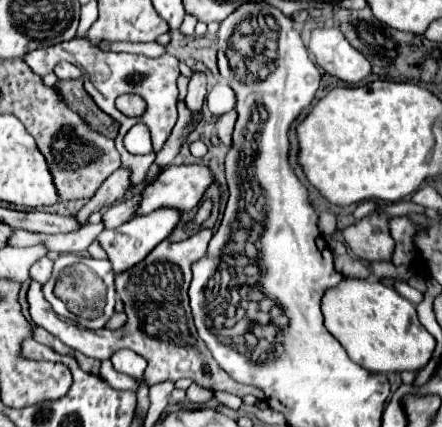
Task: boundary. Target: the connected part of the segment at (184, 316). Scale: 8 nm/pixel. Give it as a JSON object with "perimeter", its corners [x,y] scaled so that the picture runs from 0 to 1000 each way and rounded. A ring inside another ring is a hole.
{"perimeter":[[[450,539],[432,557],[414,567],[382,567],[369,562],[346,581],[346,590],[287,632],[283,642],[260,646],[260,670],[265,670],[265,693],[287,712],[287,759],[269,773],[224,770],[204,773],[190,768],[165,752],[138,745],[133,735],[120,731],[115,712],[97,693],[97,665],[70,660],[61,703],[66,703],[66,731],[70,745],[84,763],[102,768],[120,787],[129,787],[143,806],[161,810],[165,820],[188,824],[192,834],[219,838],[219,843],[242,843],[251,824],[269,815],[292,815],[310,829],[319,829],[337,857],[328,867],[328,890],[333,899],[369,895],[369,890],[391,890],[400,895],[405,885],[432,885],[441,899],[468,909],[468,913],[514,913],[536,927],[572,923],[586,937],[595,937],[595,918],[577,904],[554,904],[532,895],[523,881],[509,876],[509,867],[495,862],[495,852],[482,843],[477,824],[459,806],[459,796],[446,787],[432,721],[428,721],[428,660],[432,660],[432,618],[450,609],[468,590],[468,571],[477,562],[482,543],[477,539]]]}

